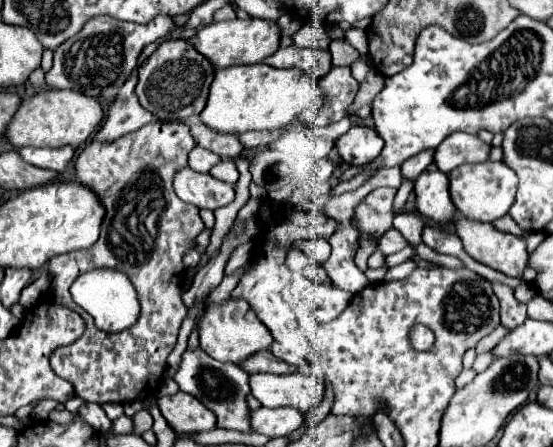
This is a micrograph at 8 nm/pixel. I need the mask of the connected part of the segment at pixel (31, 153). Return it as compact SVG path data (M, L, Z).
M62 146L62 148L22 148L20 156L26 162L30 162L32 166L62 172L66 168L66 164L72 160L74 148L72 146Z

